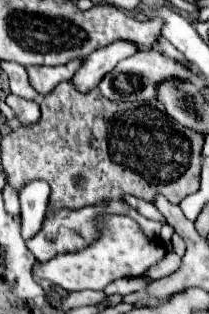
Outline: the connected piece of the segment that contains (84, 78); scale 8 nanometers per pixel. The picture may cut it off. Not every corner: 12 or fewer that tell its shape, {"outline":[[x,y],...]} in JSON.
{"outline":[[117,39],[99,47],[73,77],[87,93],[119,61],[137,53],[137,45]]}

